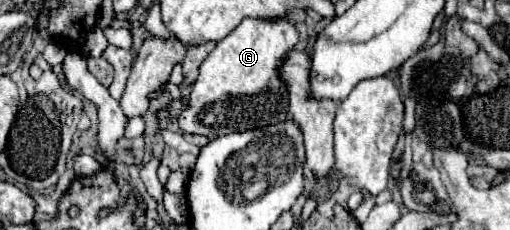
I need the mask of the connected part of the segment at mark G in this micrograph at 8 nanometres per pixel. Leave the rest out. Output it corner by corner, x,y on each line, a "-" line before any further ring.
245,18
227,38
217,42
213,52
203,60
199,68
199,78
191,88
189,106
179,114
179,128
189,134
201,134
213,140
215,136
227,136
233,132
245,132
255,128
267,128
277,122
287,122
289,118
289,86
281,78
281,68
289,52
297,46
299,32
295,24
287,18

